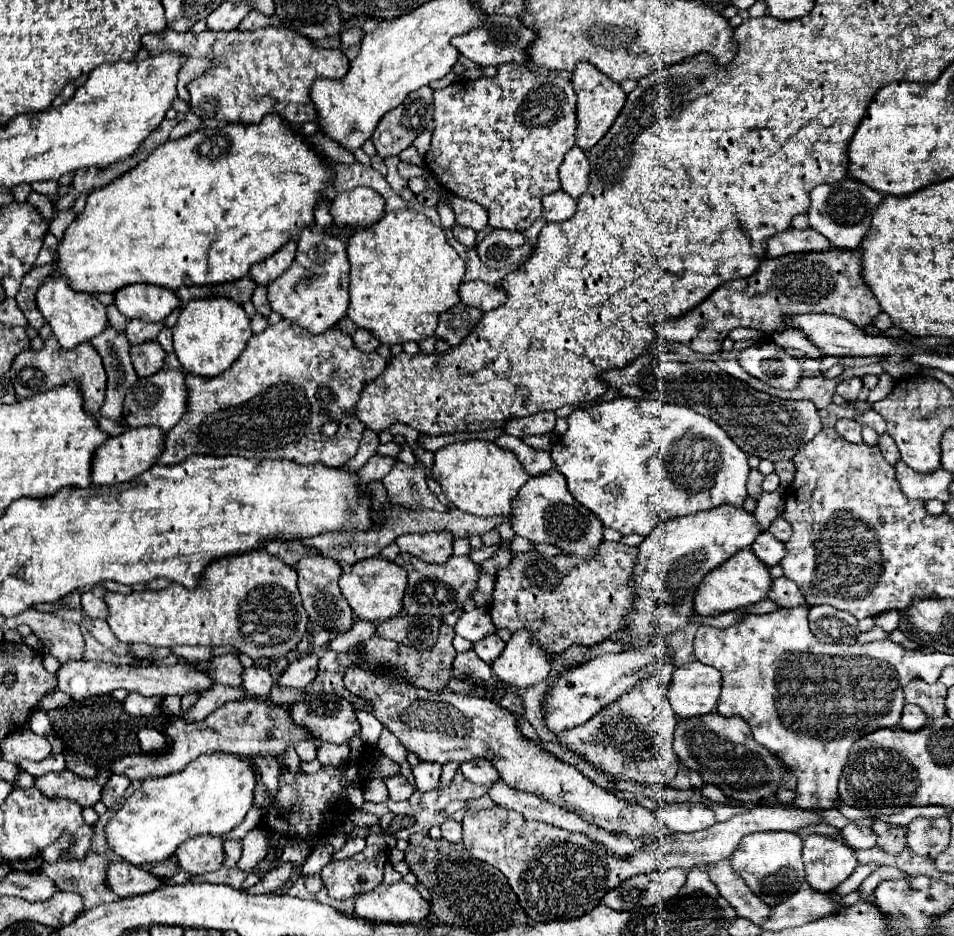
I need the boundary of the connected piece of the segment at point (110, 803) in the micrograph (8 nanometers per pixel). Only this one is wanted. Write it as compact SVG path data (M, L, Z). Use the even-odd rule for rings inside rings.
M112 776L106 784L104 784L104 788L102 788L102 802L108 806L108 808L114 808L120 800L122 800L122 796L124 796L124 790L128 788L128 784L130 784L130 780L126 778L126 776Z

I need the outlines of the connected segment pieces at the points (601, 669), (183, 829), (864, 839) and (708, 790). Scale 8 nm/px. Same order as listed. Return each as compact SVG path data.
M654 642L654 644L648 644L646 648L640 648L640 650L598 656L598 658L592 658L590 662L584 662L582 666L570 670L568 674L564 674L556 682L550 698L544 700L544 722L546 722L548 730L558 734L566 728L574 728L578 724L584 724L600 708L608 706L618 696L622 696L628 688L632 688L640 680L648 678L654 670L658 670L668 654L670 654L670 648L666 648L664 642Z
M218 752L212 756L198 756L188 764L184 770L162 776L162 778L150 778L144 780L142 786L124 802L124 806L112 816L112 820L106 826L106 838L110 848L124 858L130 864L146 864L146 862L162 862L174 856L176 848L194 836L200 834L212 834L212 836L224 836L232 828L236 828L246 812L254 804L254 788L256 788L256 776L258 770L254 764L242 760L238 754L230 752Z
M848 824L842 828L842 836L846 838L846 844L850 848L856 850L864 850L864 848L872 848L876 846L876 834L870 826L862 826L862 824Z
M706 784L704 788L702 788L702 794L706 796L706 798L710 798L712 802L718 802L718 804L726 804L728 802L728 796L724 796L724 792L720 792L716 786L712 786L712 784Z

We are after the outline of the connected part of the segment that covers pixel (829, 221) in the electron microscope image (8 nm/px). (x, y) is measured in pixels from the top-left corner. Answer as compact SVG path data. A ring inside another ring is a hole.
M844 178L842 182L836 184L820 184L810 192L812 204L808 210L810 218L810 228L826 236L834 248L860 248L864 236L868 234L868 224L872 220L872 212L878 208L882 202L882 194L878 190L872 190L864 182L858 182L854 178Z

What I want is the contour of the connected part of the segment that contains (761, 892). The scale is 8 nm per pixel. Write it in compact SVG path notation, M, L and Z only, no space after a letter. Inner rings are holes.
M754 832L740 840L730 858L732 870L744 878L748 888L768 906L776 906L792 896L804 882L802 864L802 836L794 832Z

